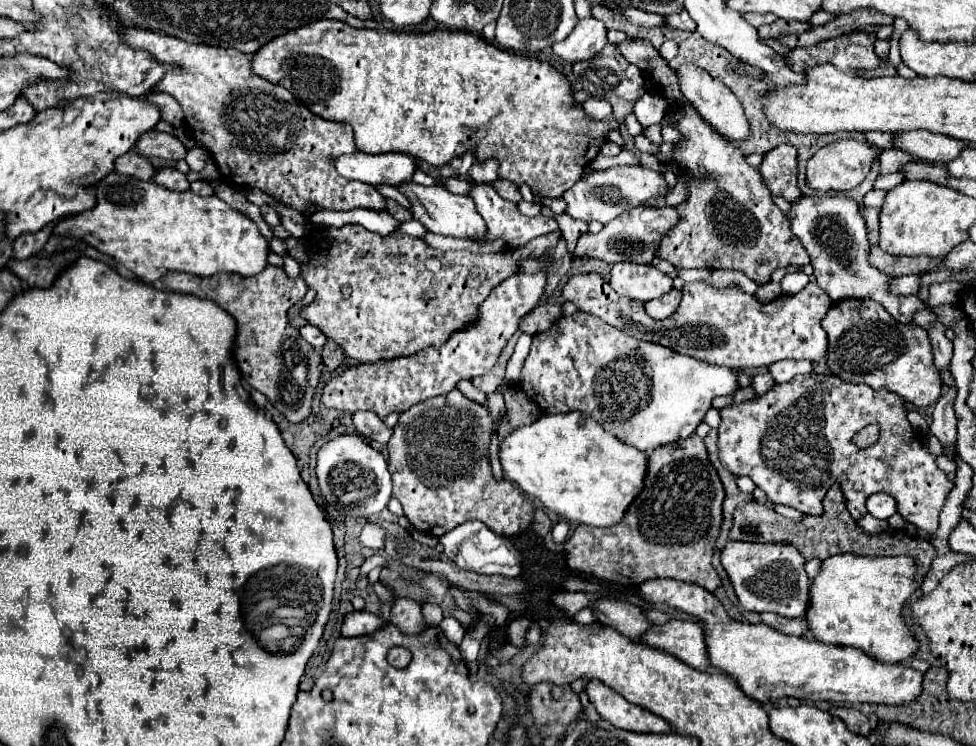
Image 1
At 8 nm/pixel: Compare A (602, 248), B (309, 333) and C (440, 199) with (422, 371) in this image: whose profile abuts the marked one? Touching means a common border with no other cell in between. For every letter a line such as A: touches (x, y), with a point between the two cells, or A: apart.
A: apart
B: apart
C: apart

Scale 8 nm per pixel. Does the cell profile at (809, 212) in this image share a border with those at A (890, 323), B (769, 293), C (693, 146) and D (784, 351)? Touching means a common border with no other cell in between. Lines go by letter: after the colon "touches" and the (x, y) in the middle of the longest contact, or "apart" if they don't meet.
A: touches (874, 301)
B: apart
C: touches (797, 238)
D: touches (825, 292)

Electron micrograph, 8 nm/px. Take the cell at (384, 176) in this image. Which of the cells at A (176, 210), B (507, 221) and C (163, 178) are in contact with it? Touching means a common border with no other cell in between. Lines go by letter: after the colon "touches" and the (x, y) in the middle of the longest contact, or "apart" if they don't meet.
A: apart
B: apart
C: apart

